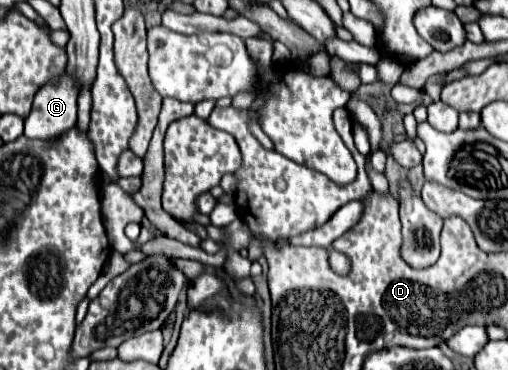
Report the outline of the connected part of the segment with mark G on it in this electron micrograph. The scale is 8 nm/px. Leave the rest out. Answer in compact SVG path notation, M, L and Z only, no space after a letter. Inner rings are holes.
M65 73L59 83L43 87L33 101L33 109L25 119L25 133L31 139L59 139L61 131L69 131L77 121L77 83Z

